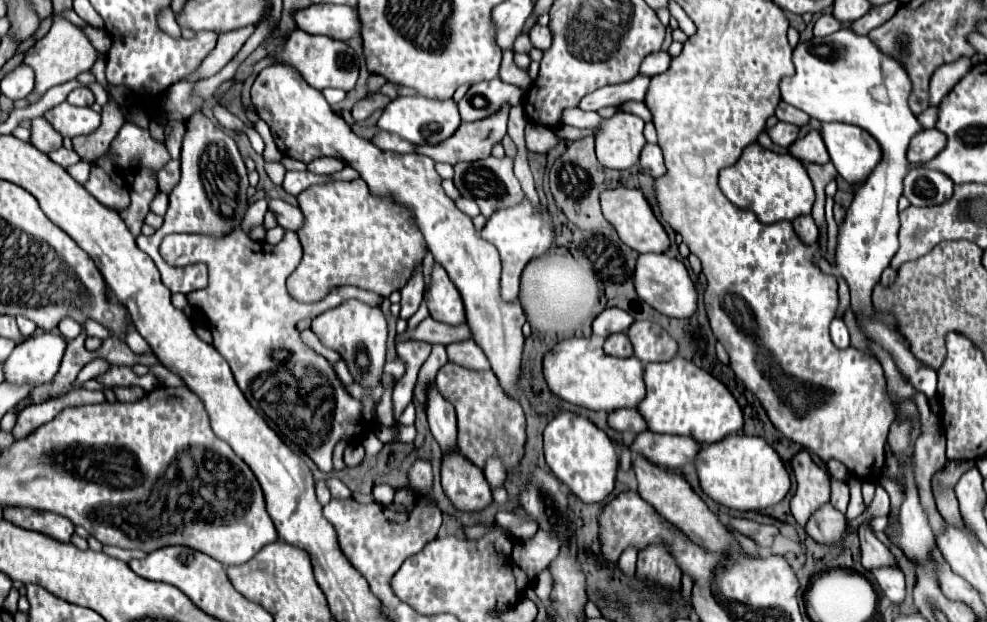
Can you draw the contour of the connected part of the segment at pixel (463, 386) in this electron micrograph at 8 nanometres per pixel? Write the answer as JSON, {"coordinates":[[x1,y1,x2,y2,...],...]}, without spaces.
{"coordinates":[[447,362,437,372,435,382,439,392,455,406,459,426,457,446,461,454,465,454,465,458,469,458,475,466,483,468,485,460,495,452,503,458,507,470,511,470,521,460,525,444,525,416,519,400,501,390,501,384,491,370,475,372]]}

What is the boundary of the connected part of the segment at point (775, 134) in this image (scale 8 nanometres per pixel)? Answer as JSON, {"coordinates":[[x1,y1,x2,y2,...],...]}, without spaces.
{"coordinates":[[777,122,777,126,769,130,769,136,779,146,791,146,799,138,799,126,789,122]]}

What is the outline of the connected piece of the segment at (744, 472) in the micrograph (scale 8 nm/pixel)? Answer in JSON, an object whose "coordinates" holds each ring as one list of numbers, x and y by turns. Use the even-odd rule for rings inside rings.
{"coordinates":[[727,436,717,444,707,444,701,448,701,452,697,454,695,460,697,466,697,474,699,474,699,482,701,488,707,496,711,496,715,502,733,508,733,510,765,510,769,506,779,504,791,490,791,476,781,460,781,456,767,444,765,438,759,436]]}

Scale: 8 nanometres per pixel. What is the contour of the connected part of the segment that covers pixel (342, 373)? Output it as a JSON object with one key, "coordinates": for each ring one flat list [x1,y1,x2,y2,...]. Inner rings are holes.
{"coordinates":[[341,360,341,362,337,362,337,364,333,364,335,366,335,372,337,372,337,376,339,376,339,380,345,384,345,386,349,386,349,384,355,384,355,378,349,374,349,368,347,368,347,364]]}

